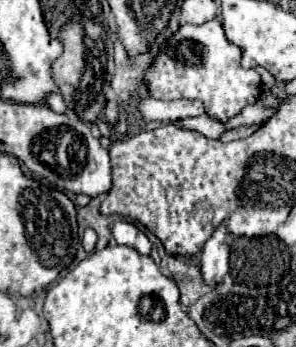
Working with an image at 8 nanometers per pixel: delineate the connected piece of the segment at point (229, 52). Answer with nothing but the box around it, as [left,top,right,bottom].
[145,20,261,120]

